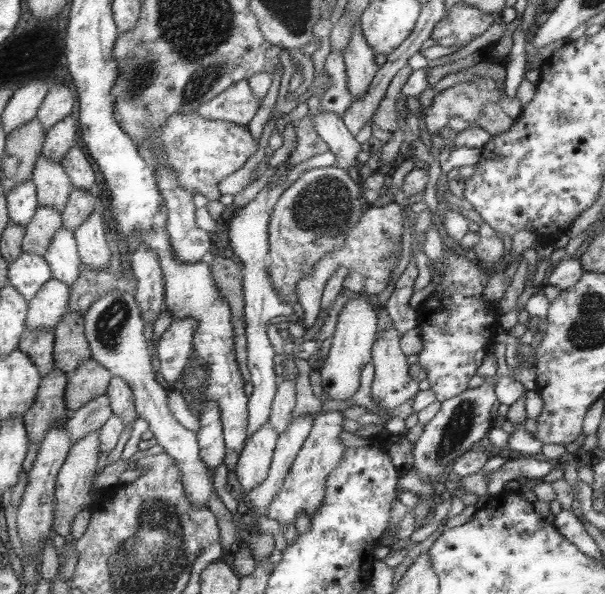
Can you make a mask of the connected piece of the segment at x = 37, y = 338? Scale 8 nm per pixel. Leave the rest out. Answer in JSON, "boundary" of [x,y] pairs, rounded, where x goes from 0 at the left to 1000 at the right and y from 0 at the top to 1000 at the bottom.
{"boundary":[[[43,552],[38,557],[30,588],[40,593],[55,609],[55,614],[64,621],[68,635],[74,635],[88,625],[88,552],[83,552],[83,556],[48,556]]]}

